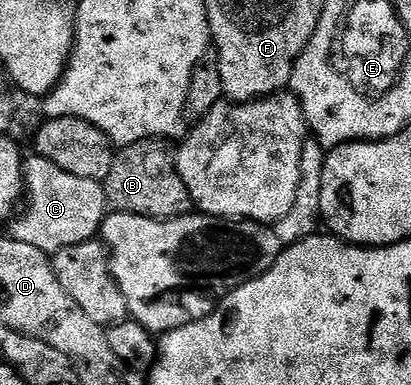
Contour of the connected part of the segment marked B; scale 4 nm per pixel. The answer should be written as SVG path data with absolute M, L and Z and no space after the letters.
M163 140L139 141L123 146L113 156L110 175L103 181L104 194L115 212L157 217L169 221L171 217L183 217L193 212L192 196L186 191L186 183L176 170L173 154Z

